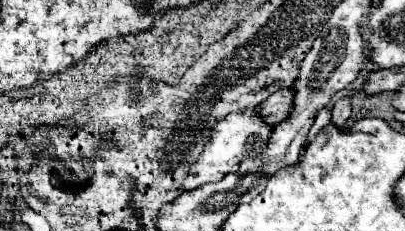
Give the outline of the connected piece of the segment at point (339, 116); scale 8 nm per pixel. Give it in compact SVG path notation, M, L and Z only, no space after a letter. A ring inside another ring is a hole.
M349 98L337 100L335 106L333 106L333 112L331 112L331 122L333 122L337 128L345 128L349 116L351 116L351 104L349 104Z

